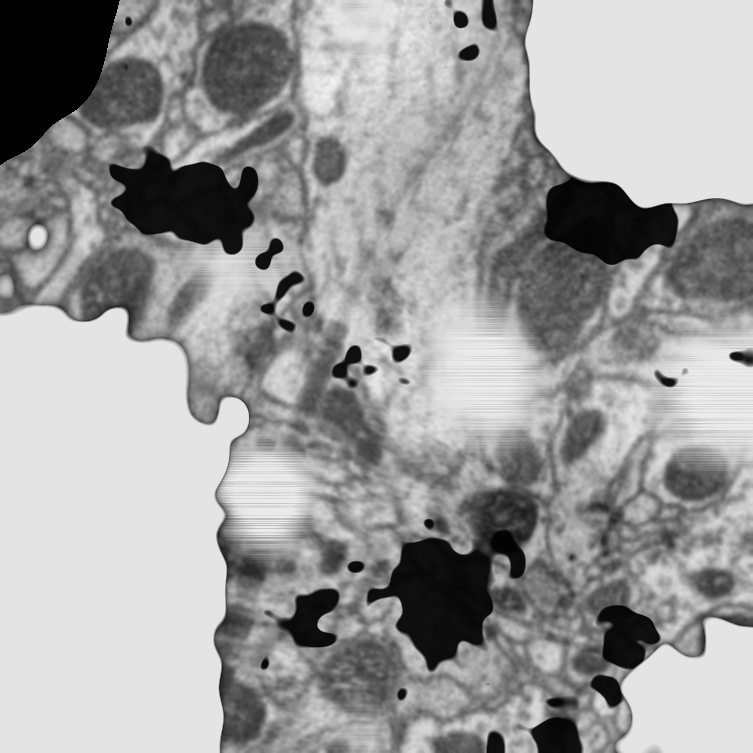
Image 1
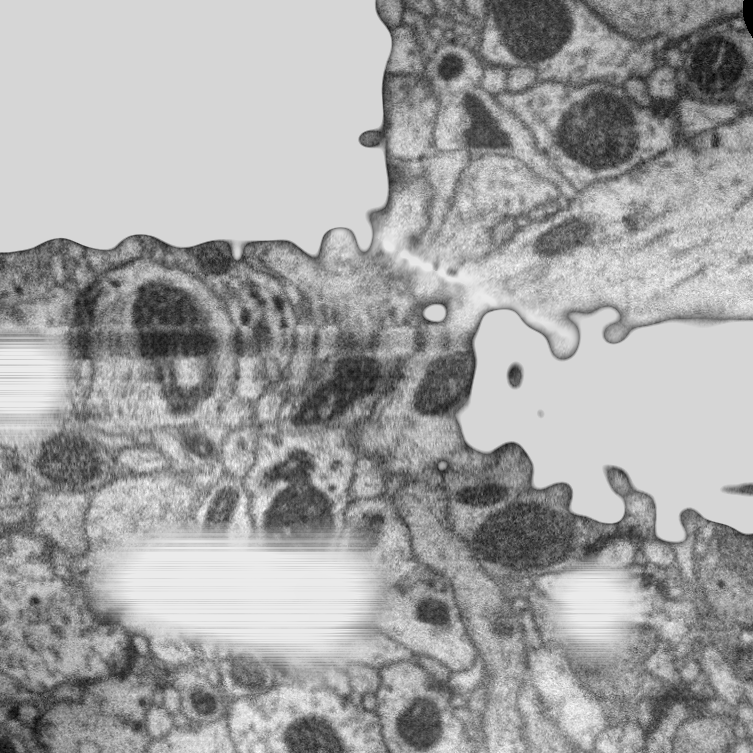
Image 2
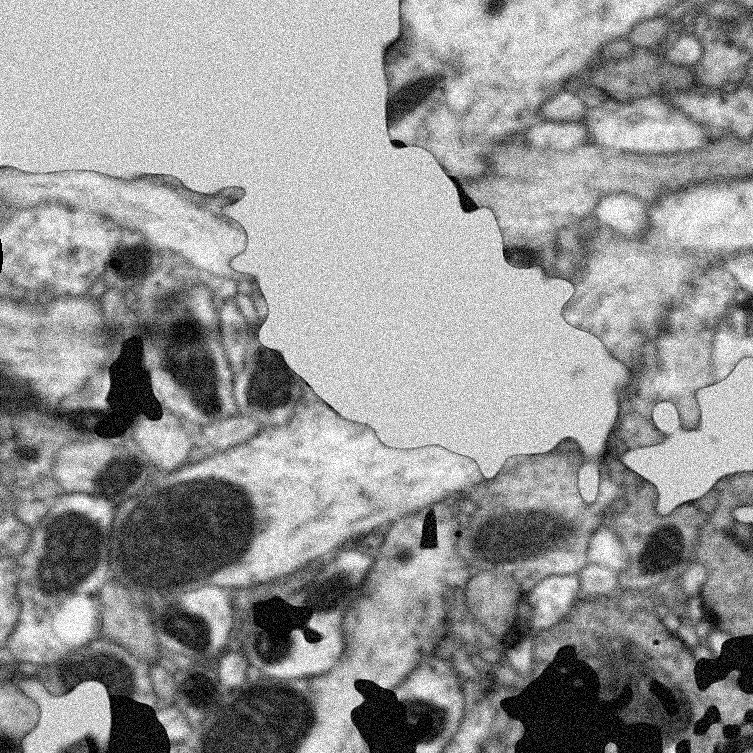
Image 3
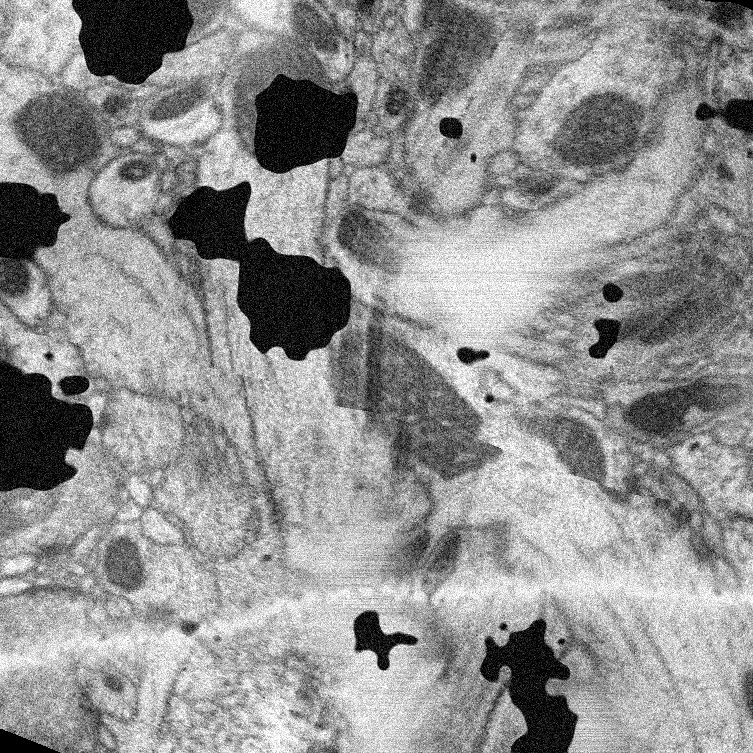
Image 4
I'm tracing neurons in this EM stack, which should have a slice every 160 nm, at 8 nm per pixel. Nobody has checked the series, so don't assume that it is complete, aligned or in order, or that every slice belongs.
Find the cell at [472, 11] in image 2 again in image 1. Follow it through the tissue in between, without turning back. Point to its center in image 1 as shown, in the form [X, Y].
[64, 132]

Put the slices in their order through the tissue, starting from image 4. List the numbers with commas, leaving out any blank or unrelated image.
4, 3, 1, 2

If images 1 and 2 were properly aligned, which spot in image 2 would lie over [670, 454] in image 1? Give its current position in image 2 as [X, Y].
[424, 690]

